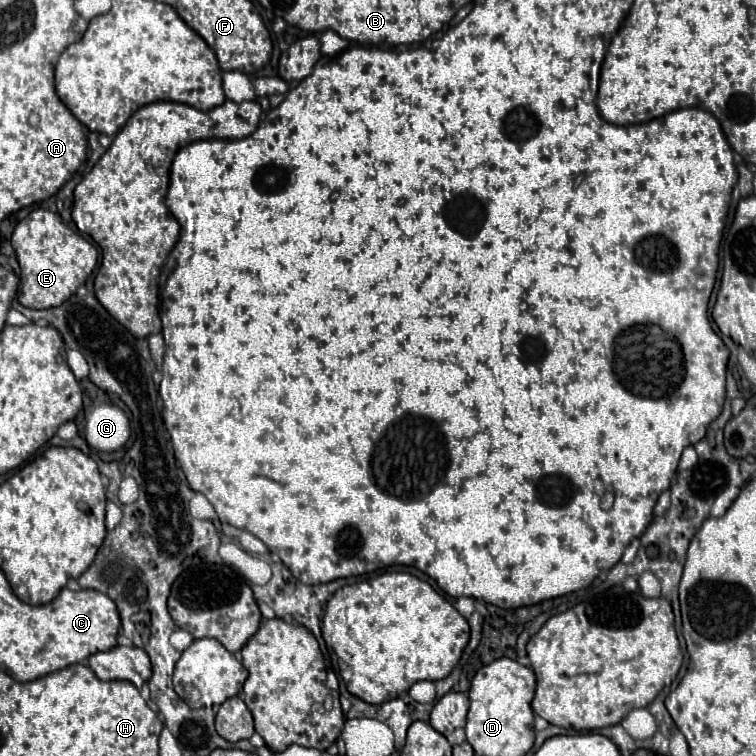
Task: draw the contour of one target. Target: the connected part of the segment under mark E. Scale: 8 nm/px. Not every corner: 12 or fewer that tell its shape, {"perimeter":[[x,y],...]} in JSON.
{"perimeter":[[32,210],[12,234],[18,302],[54,308],[92,274],[98,250]]}

